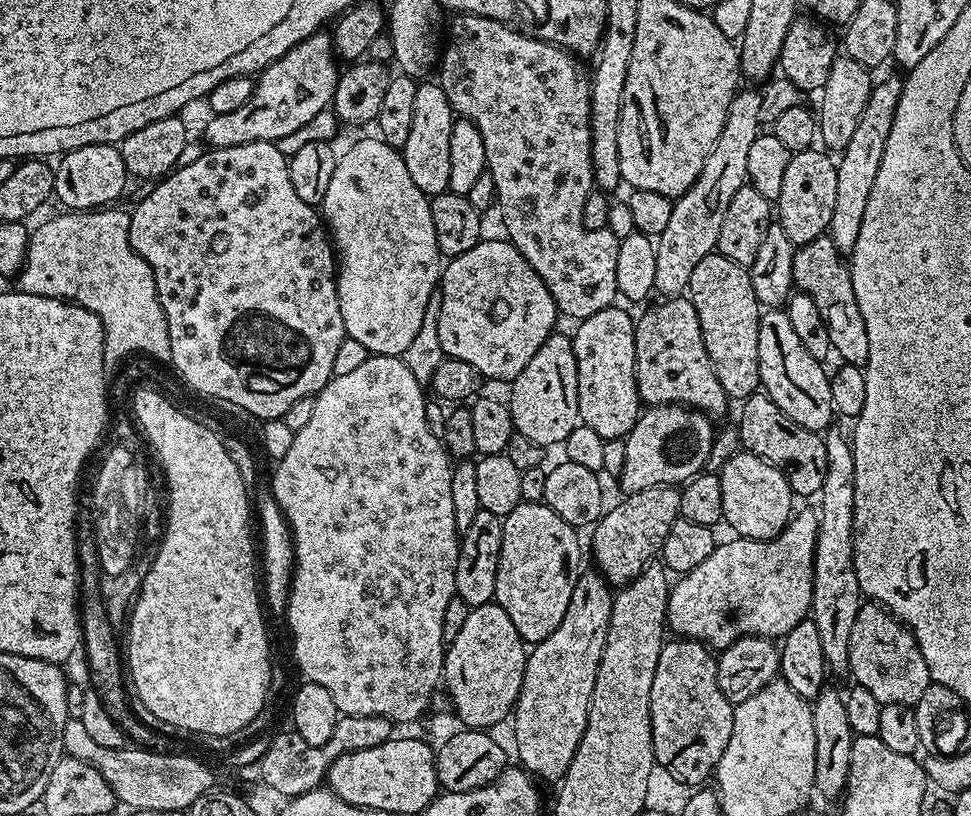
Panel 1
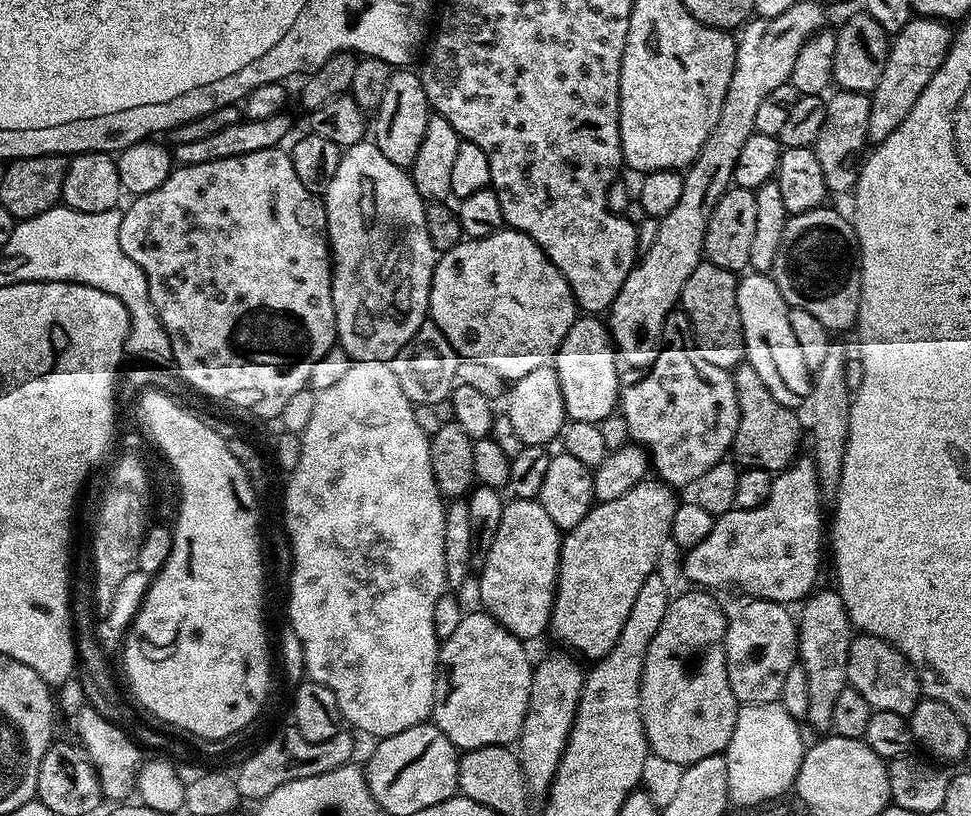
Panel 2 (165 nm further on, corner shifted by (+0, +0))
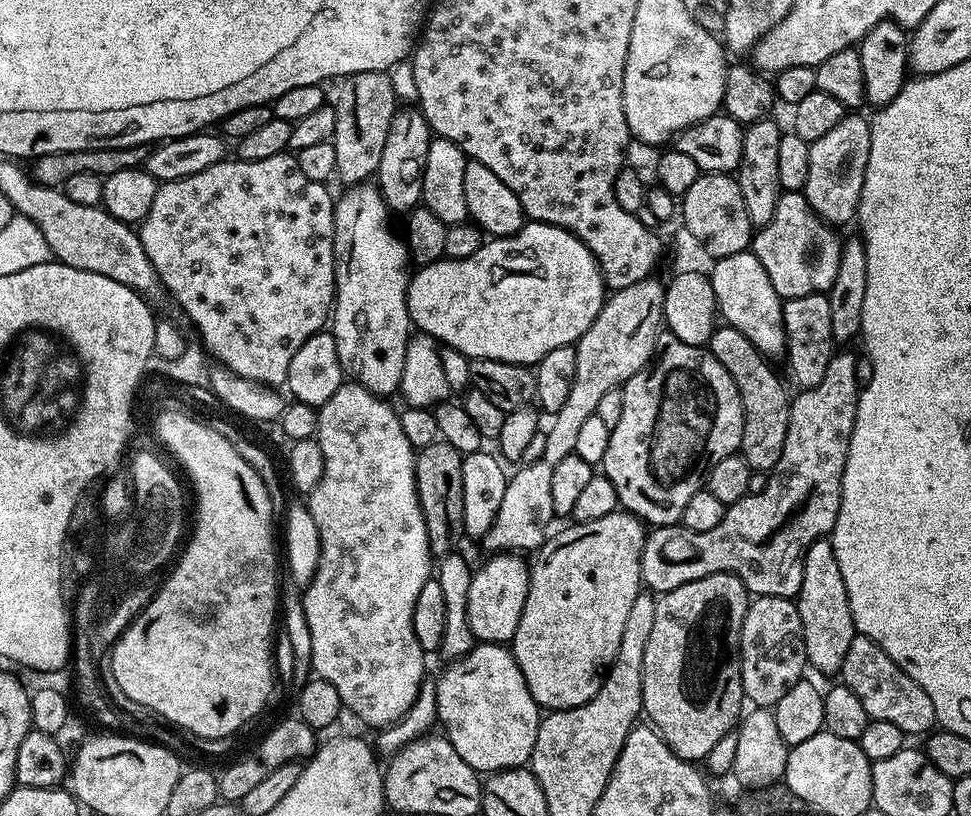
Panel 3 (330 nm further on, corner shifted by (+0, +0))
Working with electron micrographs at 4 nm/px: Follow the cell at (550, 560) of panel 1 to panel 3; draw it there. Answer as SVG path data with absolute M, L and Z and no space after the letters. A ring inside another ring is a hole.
M501 552L487 557L489 560L473 571L469 596L466 598L466 619L475 639L482 644L507 645L518 630L522 606L526 606L529 561L523 555Z

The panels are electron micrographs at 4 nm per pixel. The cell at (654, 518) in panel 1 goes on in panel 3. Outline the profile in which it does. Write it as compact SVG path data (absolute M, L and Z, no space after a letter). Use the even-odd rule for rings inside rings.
M617 510L602 518L594 518L590 522L582 522L581 524L572 522L569 525L569 528L564 528L561 532L554 533L555 531L553 531L544 543L535 549L528 570L526 606L522 606L522 618L518 618L518 630L514 630L514 638L510 642L510 651L512 657L518 662L518 670L522 670L522 678L526 678L526 686L530 690L534 702L544 710L577 708L590 702L590 698L594 698L594 694L600 688L600 683L604 681L608 669L611 668L614 658L618 654L618 646L622 642L622 629L626 627L626 617L630 614L630 606L642 590L640 563L642 562L642 550L646 535L644 521L636 516L631 516L629 512Z

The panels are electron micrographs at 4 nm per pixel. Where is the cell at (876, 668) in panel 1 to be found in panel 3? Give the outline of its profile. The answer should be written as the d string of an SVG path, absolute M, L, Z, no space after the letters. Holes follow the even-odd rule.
M859 634L853 638L850 650L846 650L846 658L839 675L842 683L854 690L854 694L862 701L869 720L894 722L894 726L898 726L898 730L906 734L928 734L937 727L934 706L930 698L926 698L926 690L922 690L918 682L911 680L870 638Z

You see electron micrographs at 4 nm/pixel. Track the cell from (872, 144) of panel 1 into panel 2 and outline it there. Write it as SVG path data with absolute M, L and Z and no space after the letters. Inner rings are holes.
M916 16L909 20L906 26L902 26L900 32L891 37L886 67L882 69L882 78L870 94L872 101L870 102L868 139L873 145L881 144L883 140L890 138L890 134L894 134L894 130L898 130L902 118L906 118L906 114L910 114L914 110L914 102L918 102L918 94L922 94L922 90L926 90L926 82L930 82L930 78L934 78L934 74L938 74L938 66L942 66L952 45L954 32L953 29L948 28L951 27L945 21L932 20L929 16Z

